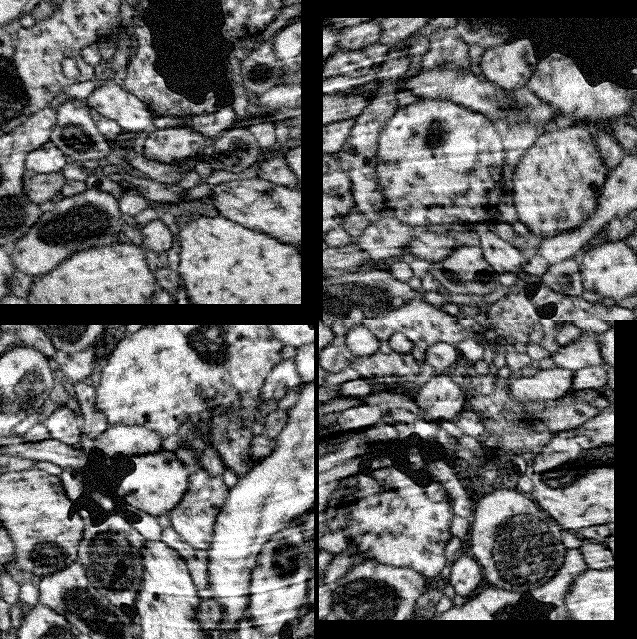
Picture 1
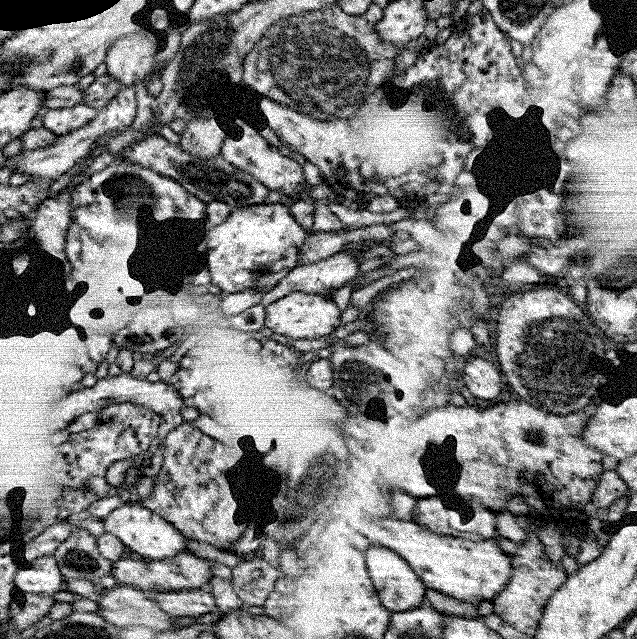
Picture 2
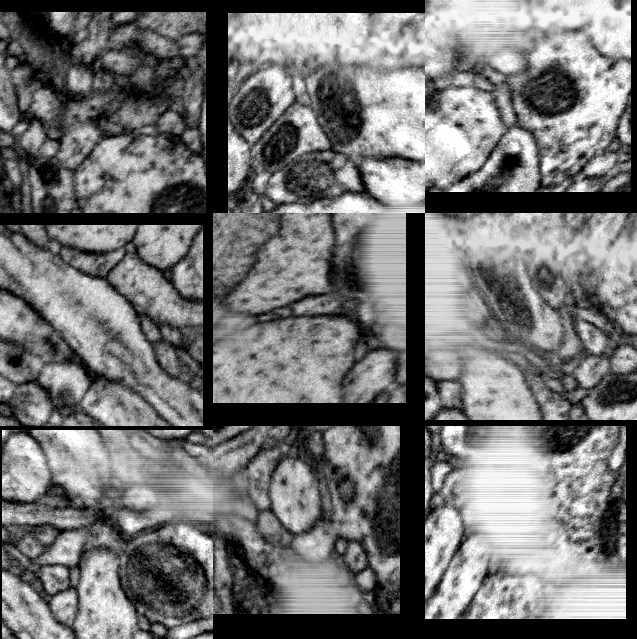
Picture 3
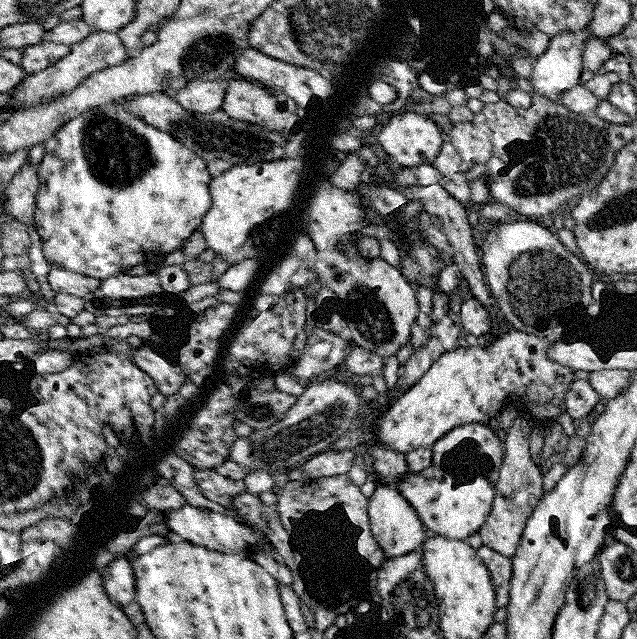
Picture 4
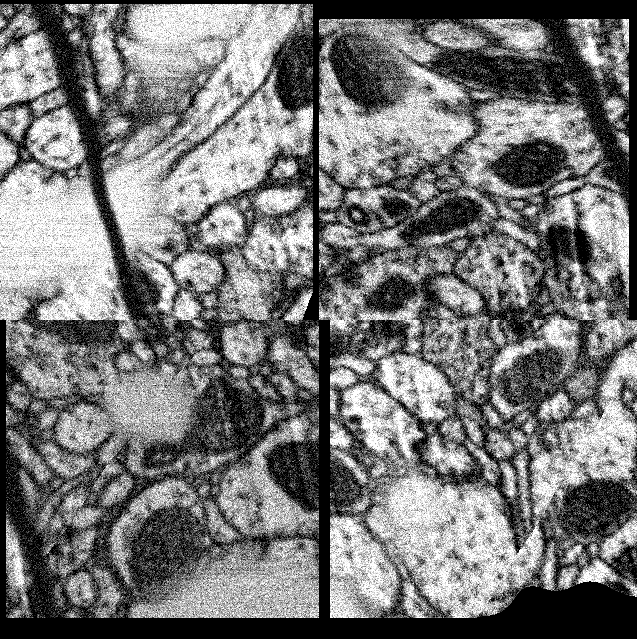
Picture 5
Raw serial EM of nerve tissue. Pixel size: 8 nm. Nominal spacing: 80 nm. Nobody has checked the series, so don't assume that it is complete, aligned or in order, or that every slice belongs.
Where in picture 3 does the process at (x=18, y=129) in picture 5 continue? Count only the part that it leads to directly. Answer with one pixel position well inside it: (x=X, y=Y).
(x=442, y=364)

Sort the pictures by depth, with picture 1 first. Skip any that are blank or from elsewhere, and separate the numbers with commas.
1, 2, 4, 3, 5

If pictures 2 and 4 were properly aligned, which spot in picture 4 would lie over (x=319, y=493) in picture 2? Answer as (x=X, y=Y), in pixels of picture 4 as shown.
(x=331, y=429)

